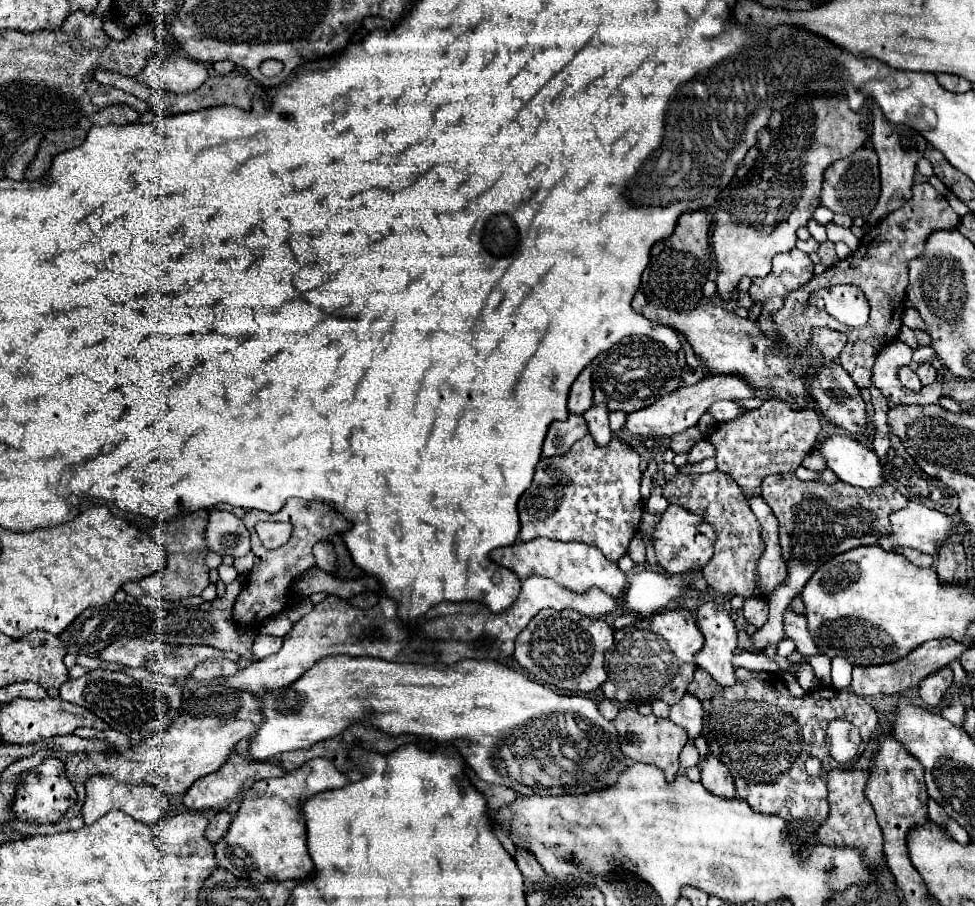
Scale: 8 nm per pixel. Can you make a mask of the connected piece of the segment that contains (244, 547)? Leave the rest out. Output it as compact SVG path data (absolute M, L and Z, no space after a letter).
M213 509L209 513L209 523L205 527L205 541L211 551L219 555L231 555L235 559L251 551L249 531L245 529L243 521L229 511Z

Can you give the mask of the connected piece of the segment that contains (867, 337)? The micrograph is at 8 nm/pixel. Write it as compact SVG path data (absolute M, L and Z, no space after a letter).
M931 183L913 185L911 199L905 201L901 209L889 213L877 225L869 227L869 231L863 235L859 243L859 249L851 257L839 261L821 275L815 275L815 279L819 279L819 285L839 285L839 283L857 285L869 299L871 313L867 325L859 329L845 327L845 335L849 339L845 349L837 357L837 363L851 375L857 387L861 389L871 387L871 365L875 363L879 349L897 339L897 333L901 329L905 289L909 283L907 281L909 261L919 257L929 233L939 229L957 229L957 223L959 215L951 209L947 199Z

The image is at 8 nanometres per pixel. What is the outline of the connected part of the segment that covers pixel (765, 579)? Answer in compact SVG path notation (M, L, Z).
M751 497L749 505L761 525L761 539L765 543L765 551L757 559L757 587L761 591L761 597L769 597L777 587L785 583L787 563L781 555L777 517L771 513L771 507L761 497Z

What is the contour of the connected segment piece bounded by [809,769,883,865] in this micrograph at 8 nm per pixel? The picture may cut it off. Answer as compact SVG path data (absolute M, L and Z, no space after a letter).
M833 769L829 773L829 817L819 825L809 843L827 843L833 847L859 847L863 851L865 863L877 865L883 859L883 835L875 819L875 811L863 793L867 777L869 775L865 771Z

